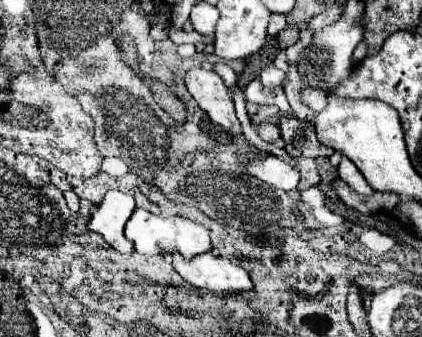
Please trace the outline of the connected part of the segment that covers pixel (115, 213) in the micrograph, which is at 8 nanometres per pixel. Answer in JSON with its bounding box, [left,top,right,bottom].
[88,190,136,254]

